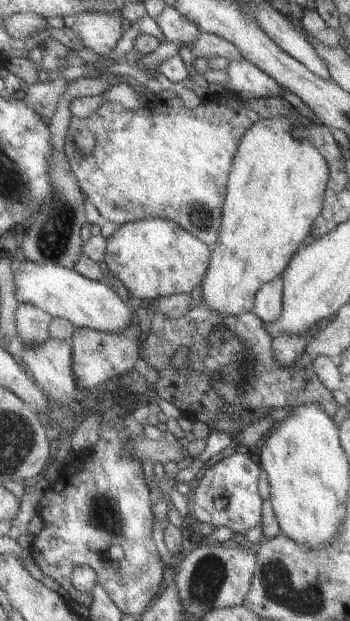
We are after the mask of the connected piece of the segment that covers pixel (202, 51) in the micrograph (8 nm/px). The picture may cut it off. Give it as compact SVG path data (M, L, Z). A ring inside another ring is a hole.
M201 31L196 40L188 46L180 46L178 54L182 61L185 62L187 68L192 66L193 62L204 57L224 57L230 60L243 60L238 48L234 44L228 43L226 40L212 34Z

